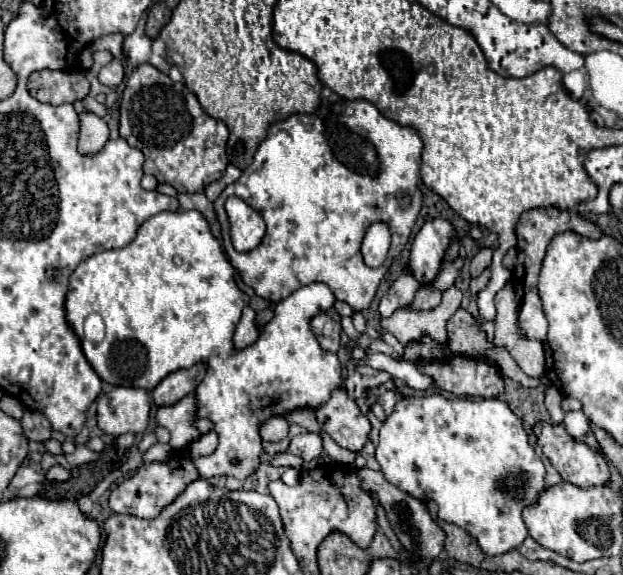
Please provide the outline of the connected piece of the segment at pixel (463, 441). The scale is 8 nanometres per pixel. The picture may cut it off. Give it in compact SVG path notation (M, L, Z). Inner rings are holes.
M442 395L406 397L396 403L394 413L388 415L380 429L380 443L376 447L376 461L386 481L410 493L412 497L436 501L440 519L454 523L468 531L486 555L500 555L518 549L528 537L522 521L522 509L536 501L544 485L544 465L528 443L522 421L500 399L446 399Z

